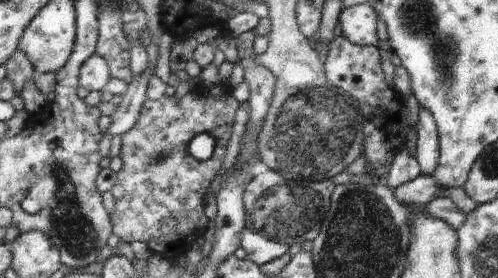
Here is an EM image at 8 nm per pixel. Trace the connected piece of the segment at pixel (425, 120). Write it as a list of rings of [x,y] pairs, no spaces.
[[[421,108],[417,127],[419,138],[416,156],[423,173],[434,176],[441,160],[441,137],[437,119],[430,110]]]

